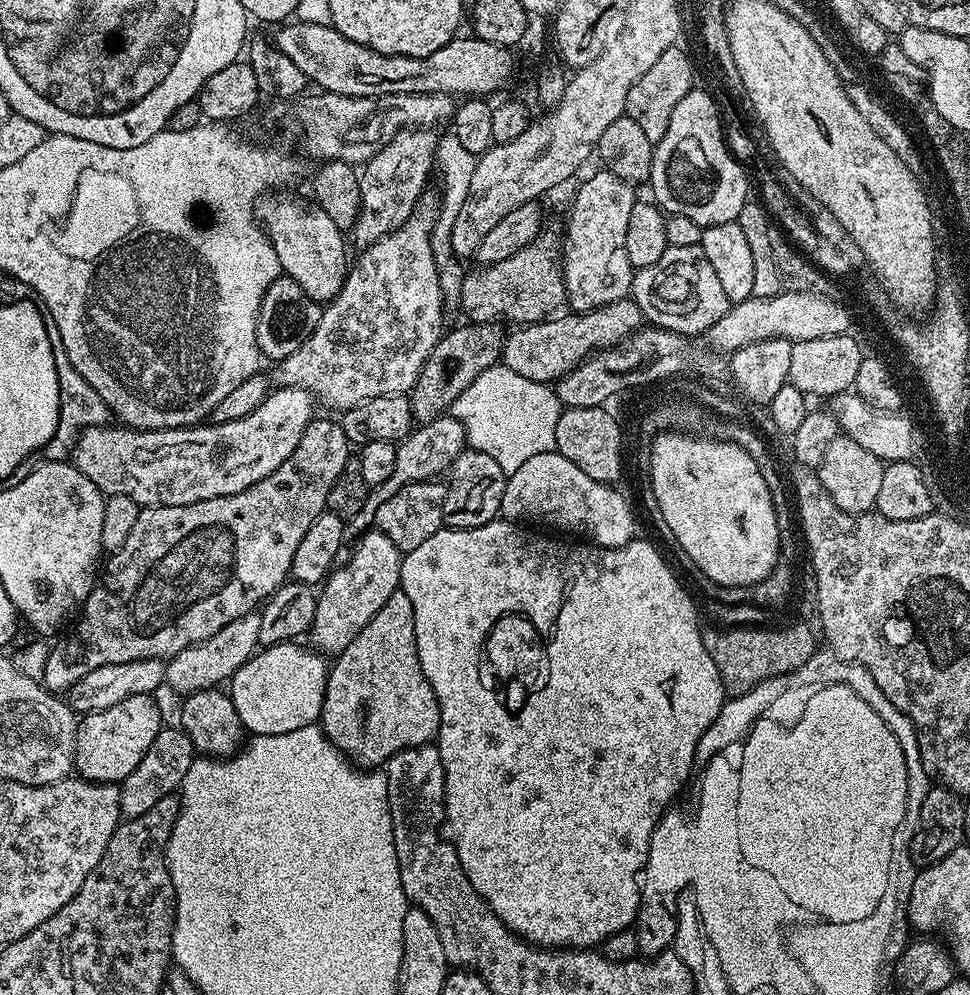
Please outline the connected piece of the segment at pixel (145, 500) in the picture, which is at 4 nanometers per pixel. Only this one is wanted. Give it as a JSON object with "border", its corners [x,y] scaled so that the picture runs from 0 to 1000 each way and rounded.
{"border":[[[289,388],[277,393],[266,412],[241,424],[160,432],[90,430],[74,449],[72,462],[108,499],[138,501],[149,511],[196,509],[222,498],[245,496],[282,476],[303,456],[315,428],[322,425],[322,406],[324,400],[313,390]]]}

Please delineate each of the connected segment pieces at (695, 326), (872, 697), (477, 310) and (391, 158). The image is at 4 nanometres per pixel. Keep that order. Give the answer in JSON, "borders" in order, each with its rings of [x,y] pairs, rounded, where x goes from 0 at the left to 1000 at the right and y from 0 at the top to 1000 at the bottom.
{"borders":[[[[693,247],[690,248],[684,255],[682,259],[678,259],[678,263],[674,263],[674,267],[666,267],[665,269],[655,270],[652,278],[652,291],[649,294],[651,301],[654,303],[657,310],[660,312],[661,319],[669,327],[686,330],[692,334],[700,334],[702,338],[716,340],[718,337],[729,335],[732,328],[736,328],[736,324],[740,324],[740,320],[744,320],[744,316],[748,316],[753,309],[753,303],[748,299],[748,291],[744,291],[744,283],[740,279],[736,267],[732,267],[732,259],[728,259],[728,255],[720,247]]],[[[843,653],[829,668],[821,672],[819,679],[820,682],[830,683],[831,686],[837,687],[838,692],[848,691],[851,687],[871,687],[873,691],[880,693],[880,697],[885,697],[885,702],[889,702],[889,706],[893,706],[893,710],[897,710],[897,714],[901,714],[901,718],[905,718],[905,722],[909,722],[909,726],[913,726],[913,730],[918,730],[922,742],[926,742],[926,750],[930,750],[930,758],[934,762],[934,774],[936,775],[936,785],[934,786],[936,825],[932,825],[932,832],[927,834],[926,848],[930,854],[936,853],[942,842],[942,834],[946,830],[951,802],[955,802],[959,791],[959,781],[957,775],[951,770],[944,731],[941,730],[939,722],[930,718],[930,714],[926,714],[926,710],[922,710],[922,706],[918,706],[918,702],[913,702],[913,697],[909,697],[905,685],[901,685],[901,677],[897,677],[897,673],[893,669],[864,661],[857,653]]],[[[565,229],[560,230],[547,244],[524,260],[479,274],[475,285],[473,311],[478,312],[481,317],[479,319],[486,325],[520,321],[541,326],[556,325],[564,321],[575,312],[573,310],[579,310],[585,303],[578,257],[578,236]]],[[[431,129],[428,131],[418,131],[411,133],[404,142],[394,147],[374,166],[371,177],[371,214],[361,231],[361,241],[368,245],[368,250],[380,249],[390,239],[402,235],[416,225],[419,219],[423,217],[430,205],[434,204],[437,193],[437,184],[441,181],[441,172],[446,172],[447,160],[449,158],[449,147],[452,137],[445,129]]]]}

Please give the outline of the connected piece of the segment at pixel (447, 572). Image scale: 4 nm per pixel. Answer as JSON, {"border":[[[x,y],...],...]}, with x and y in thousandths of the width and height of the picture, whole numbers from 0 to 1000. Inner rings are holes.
{"border":[[[519,521],[506,523],[492,531],[463,531],[456,529],[435,549],[423,553],[412,564],[412,591],[423,601],[423,609],[427,609],[427,637],[431,649],[431,665],[435,665],[435,677],[443,685],[447,697],[452,702],[454,711],[454,739],[452,751],[456,758],[456,770],[460,790],[458,791],[458,823],[461,835],[464,837],[465,847],[470,850],[472,866],[476,866],[476,874],[480,882],[485,882],[485,890],[493,894],[493,898],[509,915],[509,919],[521,929],[527,937],[537,941],[545,949],[551,949],[566,955],[610,955],[622,950],[624,945],[633,939],[642,937],[653,932],[656,924],[656,916],[659,914],[661,877],[667,865],[667,856],[672,854],[672,839],[677,828],[680,827],[686,816],[690,815],[693,803],[701,796],[701,791],[709,784],[713,772],[718,768],[718,751],[728,738],[728,730],[740,722],[740,714],[744,714],[748,703],[746,687],[742,684],[740,669],[736,669],[736,661],[728,653],[724,645],[724,626],[718,620],[718,611],[709,600],[707,592],[701,588],[699,580],[693,576],[691,568],[685,564],[685,559],[668,543],[653,541],[648,547],[642,547],[636,551],[621,551],[613,546],[585,547],[581,543],[568,543],[565,539],[556,539],[553,535],[543,535],[535,531],[535,526]]]}

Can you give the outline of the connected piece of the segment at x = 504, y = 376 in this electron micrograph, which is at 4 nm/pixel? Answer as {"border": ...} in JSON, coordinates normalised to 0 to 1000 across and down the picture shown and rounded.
{"border":[[[519,366],[499,372],[467,404],[464,416],[472,421],[480,436],[481,447],[509,461],[523,478],[530,475],[551,456],[573,451],[577,402],[568,387],[539,380]]]}

